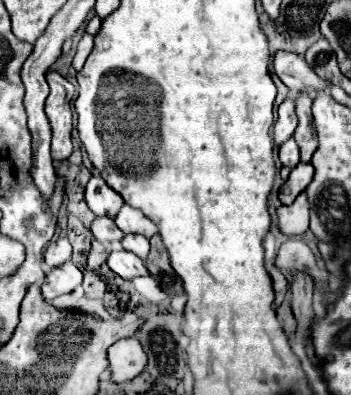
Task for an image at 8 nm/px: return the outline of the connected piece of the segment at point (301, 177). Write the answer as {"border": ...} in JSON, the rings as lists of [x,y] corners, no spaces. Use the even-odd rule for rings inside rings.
{"border":[[[298,163],[278,193],[278,199],[282,201],[282,205],[290,205],[310,185],[312,175],[314,175],[314,169],[310,163]]]}

